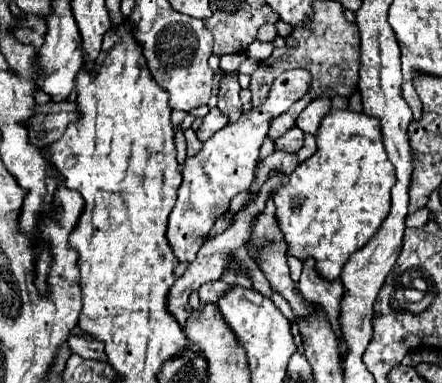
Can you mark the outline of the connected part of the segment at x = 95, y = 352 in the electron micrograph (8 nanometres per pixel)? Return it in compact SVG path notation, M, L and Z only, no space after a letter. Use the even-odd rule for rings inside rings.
M71 335L69 337L69 349L85 359L99 359L103 361L105 357L101 357L101 343L95 341L93 337L81 337L81 335Z

